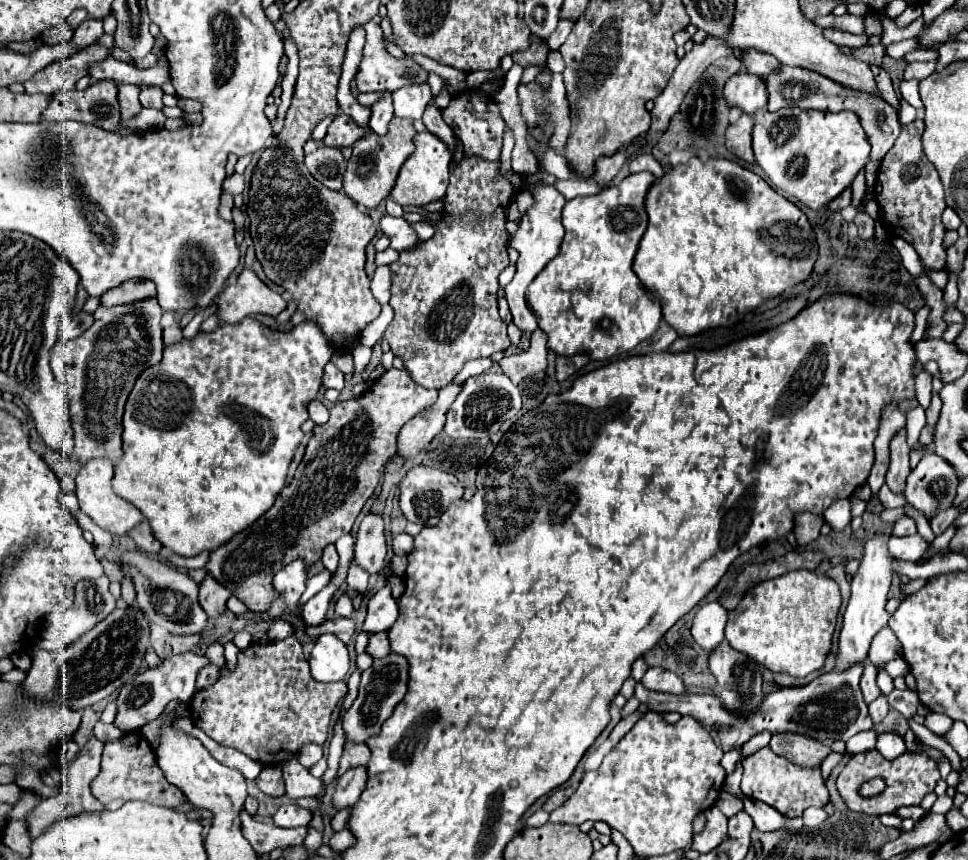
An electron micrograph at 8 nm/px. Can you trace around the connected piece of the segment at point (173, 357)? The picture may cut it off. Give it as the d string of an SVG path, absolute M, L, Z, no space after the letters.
M244 318L238 324L224 324L210 334L200 332L192 340L180 340L178 344L164 348L162 362L140 374L126 402L124 434L122 434L124 454L114 466L114 478L112 478L114 492L122 496L124 500L128 500L130 504L134 504L144 514L154 538L162 546L170 548L174 554L196 556L204 550L212 552L214 548L226 544L234 534L242 532L252 522L256 522L258 516L262 516L274 504L278 492L284 488L294 450L304 438L304 432L300 430L300 426L304 420L308 420L306 406L320 392L320 380L324 374L324 366L330 360L332 352L334 350L330 350L330 344L326 342L326 338L322 338L322 330L318 330L318 326L314 326L312 322L302 322L302 326L296 326L292 332L272 332L254 318Z

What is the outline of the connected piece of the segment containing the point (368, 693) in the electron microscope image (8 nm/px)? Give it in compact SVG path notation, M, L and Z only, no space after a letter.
M388 654L386 658L374 660L374 664L362 672L362 682L358 690L356 702L344 714L342 728L346 732L346 740L366 742L366 738L378 734L382 722L392 714L394 706L404 698L408 684L408 662L398 654Z

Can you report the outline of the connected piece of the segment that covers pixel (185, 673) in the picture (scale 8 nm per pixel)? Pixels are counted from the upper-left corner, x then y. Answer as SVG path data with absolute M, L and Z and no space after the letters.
M184 652L184 654L164 658L158 666L148 666L148 670L144 670L142 674L138 674L136 678L132 678L128 684L124 684L120 688L118 714L116 714L114 724L122 732L140 730L144 724L156 720L164 712L168 702L172 702L172 700L176 700L176 702L190 700L194 696L194 692L196 692L194 682L196 682L198 670L202 670L208 664L210 664L210 660L204 654Z

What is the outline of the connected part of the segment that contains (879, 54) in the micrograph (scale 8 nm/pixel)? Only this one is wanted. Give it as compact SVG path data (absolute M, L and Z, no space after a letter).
M866 44L864 48L858 48L858 50L842 48L842 52L844 52L844 54L854 56L854 58L858 58L858 60L866 62L866 64L874 64L874 66L880 66L880 64L882 64L882 58L884 58L884 54L886 54L886 50L884 50L884 46L882 46L882 44L876 44L876 46Z

